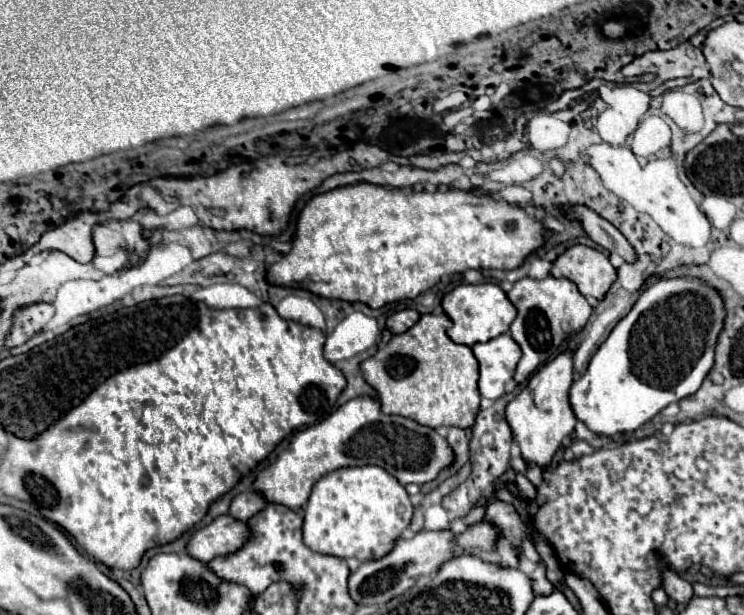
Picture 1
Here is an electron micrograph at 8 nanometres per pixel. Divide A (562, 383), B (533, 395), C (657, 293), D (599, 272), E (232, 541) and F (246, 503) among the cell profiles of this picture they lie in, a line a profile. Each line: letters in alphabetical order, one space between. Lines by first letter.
A B
C
D
E
F

